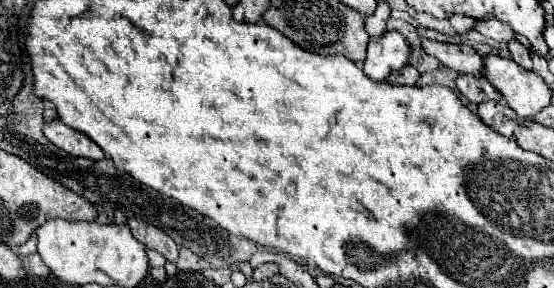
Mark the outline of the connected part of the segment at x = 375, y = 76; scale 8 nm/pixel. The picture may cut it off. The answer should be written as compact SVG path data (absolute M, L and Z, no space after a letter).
M387 30L383 36L369 40L363 70L371 80L383 82L391 70L401 70L407 66L409 58L411 44L407 38L397 30Z

